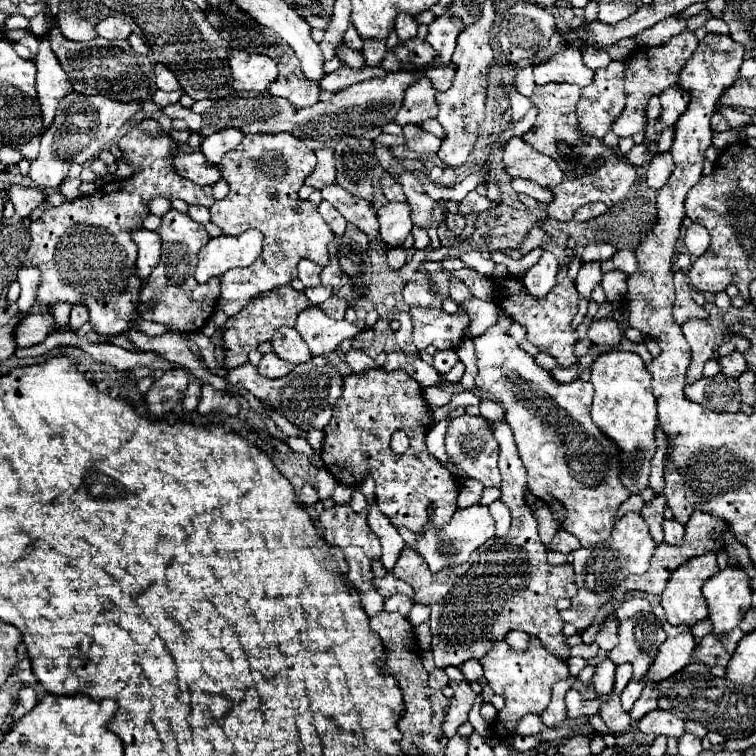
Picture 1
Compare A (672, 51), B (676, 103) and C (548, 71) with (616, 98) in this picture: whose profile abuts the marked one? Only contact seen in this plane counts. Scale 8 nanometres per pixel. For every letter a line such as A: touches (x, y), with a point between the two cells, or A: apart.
A: touches (624, 95)
B: apart
C: touches (590, 83)

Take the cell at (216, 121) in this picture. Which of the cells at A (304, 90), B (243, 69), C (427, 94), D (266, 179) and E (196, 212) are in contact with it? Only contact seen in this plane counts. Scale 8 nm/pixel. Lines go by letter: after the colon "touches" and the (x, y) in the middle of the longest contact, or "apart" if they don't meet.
A: touches (290, 100)
B: touches (251, 91)
C: touches (404, 96)
D: touches (275, 133)
E: apart

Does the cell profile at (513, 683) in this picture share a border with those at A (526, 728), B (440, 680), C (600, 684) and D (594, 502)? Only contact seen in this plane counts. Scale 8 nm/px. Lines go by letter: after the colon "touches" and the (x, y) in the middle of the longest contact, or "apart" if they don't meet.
A: touches (522, 717)
B: apart
C: apart
D: apart

